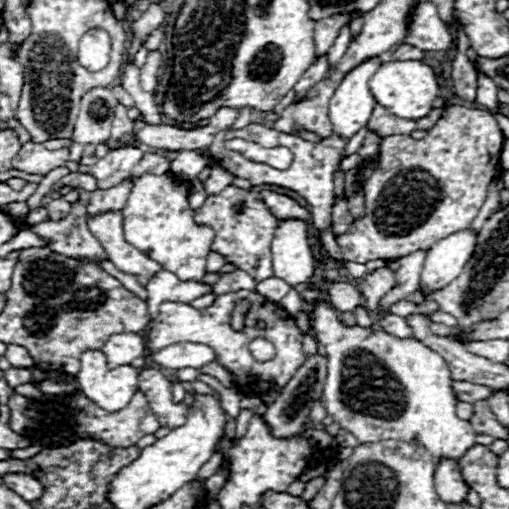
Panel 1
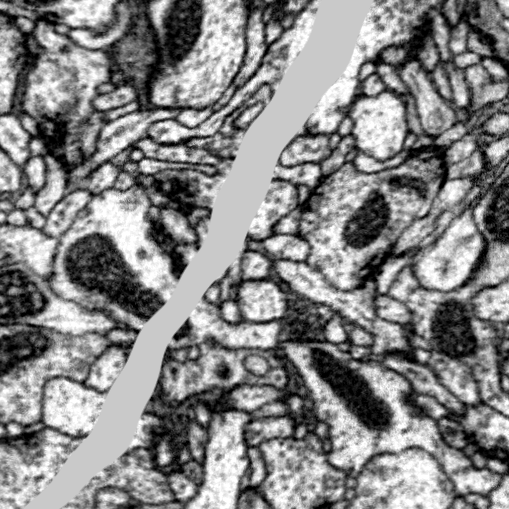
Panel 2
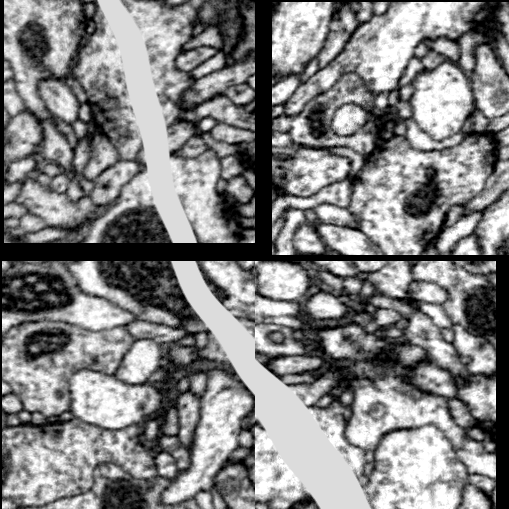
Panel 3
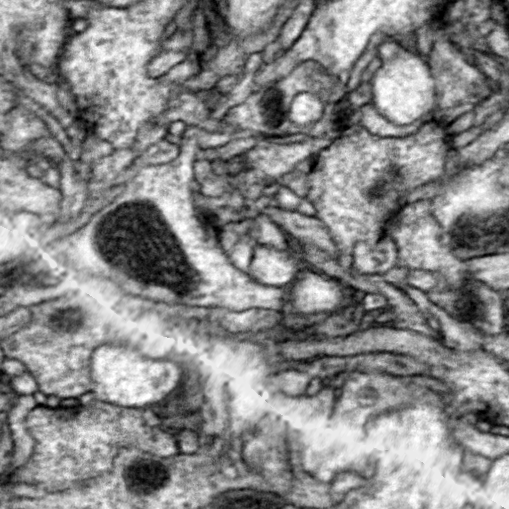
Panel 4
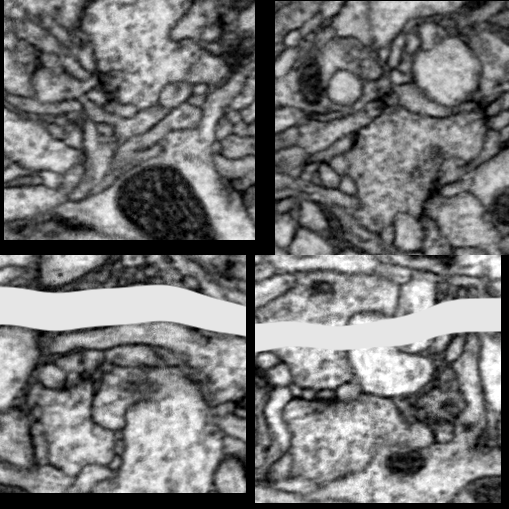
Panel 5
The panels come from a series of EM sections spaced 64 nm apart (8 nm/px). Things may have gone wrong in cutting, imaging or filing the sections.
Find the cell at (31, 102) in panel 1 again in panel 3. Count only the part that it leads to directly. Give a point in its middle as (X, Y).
(38, 25)

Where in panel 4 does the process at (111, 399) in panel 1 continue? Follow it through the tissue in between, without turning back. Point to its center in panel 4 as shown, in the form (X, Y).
(121, 377)

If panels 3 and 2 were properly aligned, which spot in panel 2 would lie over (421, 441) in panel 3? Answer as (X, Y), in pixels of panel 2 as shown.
(408, 462)

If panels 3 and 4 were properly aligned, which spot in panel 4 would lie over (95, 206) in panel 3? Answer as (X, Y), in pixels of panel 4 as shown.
(91, 200)

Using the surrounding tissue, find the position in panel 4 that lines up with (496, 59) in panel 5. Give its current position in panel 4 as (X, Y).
(457, 78)

